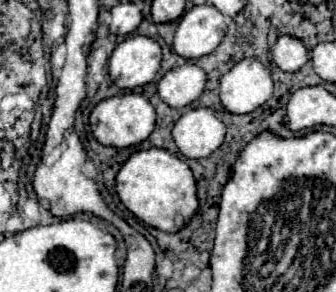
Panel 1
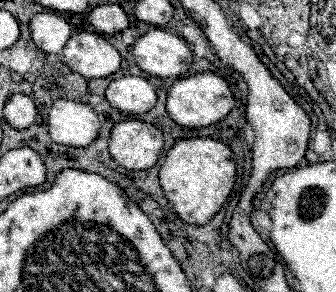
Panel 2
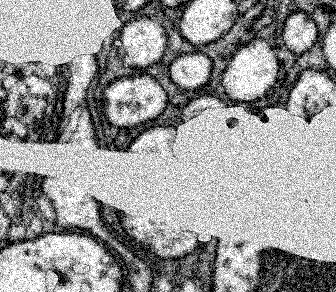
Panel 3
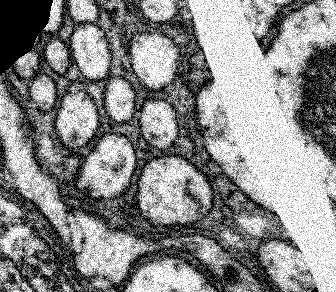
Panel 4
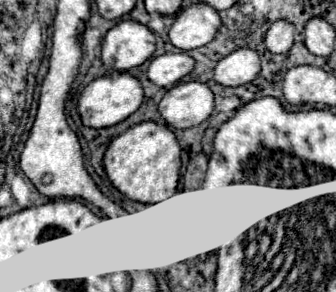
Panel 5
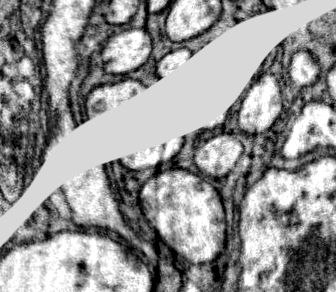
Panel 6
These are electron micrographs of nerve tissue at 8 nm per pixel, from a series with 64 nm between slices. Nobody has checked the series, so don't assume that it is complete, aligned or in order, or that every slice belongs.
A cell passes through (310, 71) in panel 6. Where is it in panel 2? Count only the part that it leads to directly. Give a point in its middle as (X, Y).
(20, 112)

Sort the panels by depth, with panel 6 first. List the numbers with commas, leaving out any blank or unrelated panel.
6, 3, 4, 1, 2, 5

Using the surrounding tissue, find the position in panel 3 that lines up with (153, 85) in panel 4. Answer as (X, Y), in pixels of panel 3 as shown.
(230, 91)

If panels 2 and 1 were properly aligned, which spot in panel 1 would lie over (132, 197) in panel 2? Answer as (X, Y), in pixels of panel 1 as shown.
(222, 177)

